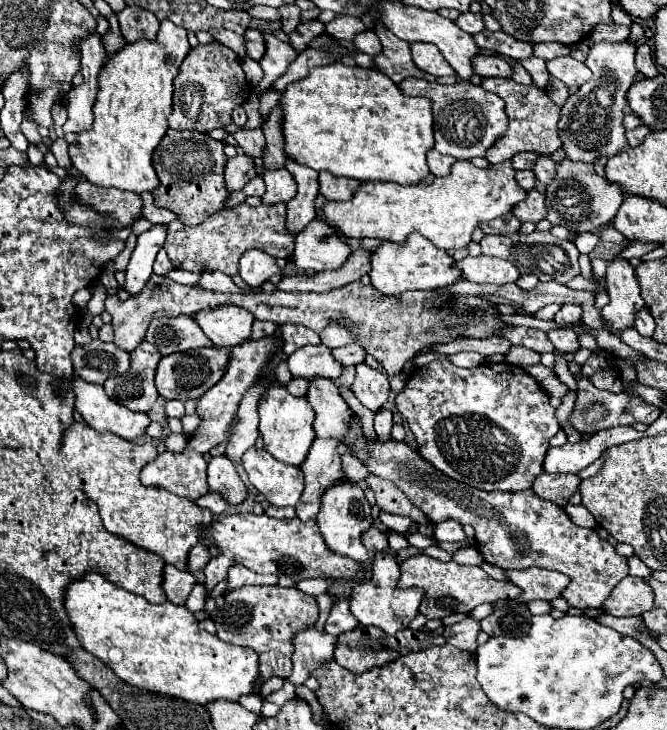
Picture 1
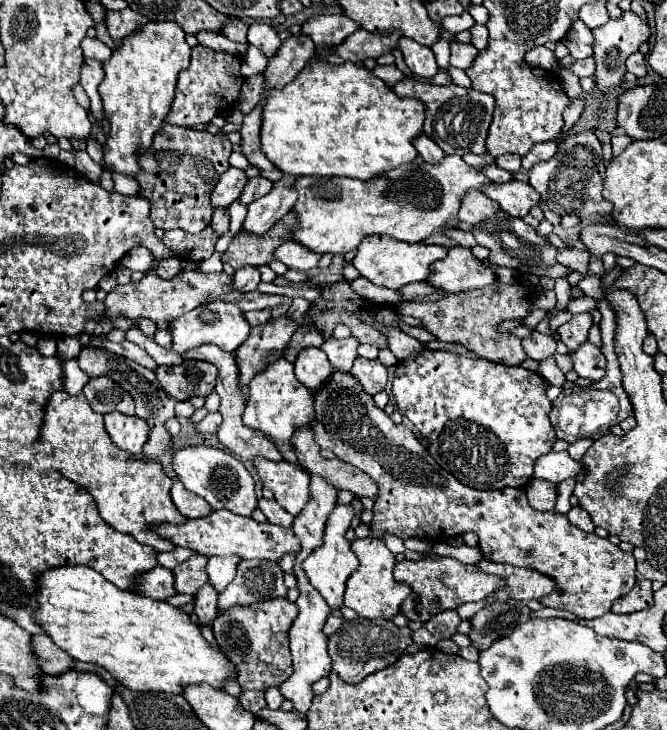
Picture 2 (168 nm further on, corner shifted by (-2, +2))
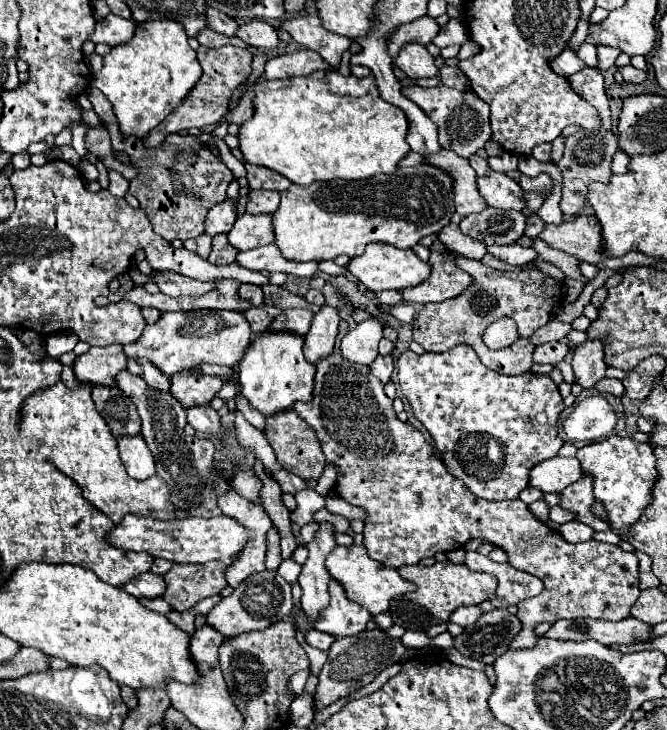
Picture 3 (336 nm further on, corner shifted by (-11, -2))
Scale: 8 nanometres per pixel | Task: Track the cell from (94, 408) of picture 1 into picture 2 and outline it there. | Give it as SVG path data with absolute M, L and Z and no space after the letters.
M106 413L104 425L110 435L110 439L130 455L140 455L144 443L150 435L150 425L142 421L136 415L124 415L124 413Z

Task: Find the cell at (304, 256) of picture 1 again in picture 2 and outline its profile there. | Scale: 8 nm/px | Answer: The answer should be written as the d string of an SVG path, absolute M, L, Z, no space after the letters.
M294 241L282 243L274 255L288 269L298 269L298 271L312 271L318 267L318 261L322 259L322 255L310 253L310 249L302 249L302 245L294 245Z

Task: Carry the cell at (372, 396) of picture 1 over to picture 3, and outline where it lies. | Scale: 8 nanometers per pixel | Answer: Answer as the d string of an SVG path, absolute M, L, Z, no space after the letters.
M379 355L371 363L371 373L377 375L383 383L387 383L391 379L391 373L393 373L393 357L391 355Z

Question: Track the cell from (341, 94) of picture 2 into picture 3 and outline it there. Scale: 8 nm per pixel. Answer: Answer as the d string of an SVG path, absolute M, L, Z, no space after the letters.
M315 71L309 75L287 79L265 79L255 83L253 117L239 125L239 149L243 161L273 169L295 185L311 185L313 181L331 179L367 179L377 173L393 173L399 159L409 153L405 141L407 117L395 105L379 97L375 79L369 77L343 77L337 71Z

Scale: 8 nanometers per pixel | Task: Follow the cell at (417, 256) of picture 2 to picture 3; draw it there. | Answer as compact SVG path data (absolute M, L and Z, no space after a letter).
M367 245L365 253L351 259L347 265L349 273L363 283L371 291L385 291L385 289L403 289L403 287L415 287L421 281L425 281L431 273L429 263L421 261L411 249L395 249L391 245Z

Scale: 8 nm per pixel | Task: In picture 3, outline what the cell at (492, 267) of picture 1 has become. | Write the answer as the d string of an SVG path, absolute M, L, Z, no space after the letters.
M439 241L431 245L431 257L429 257L431 275L427 277L427 281L411 289L399 289L403 301L421 305L445 301L457 297L471 283L471 277L459 267L455 267L455 261L451 261L451 257L445 255L445 249L447 247Z

